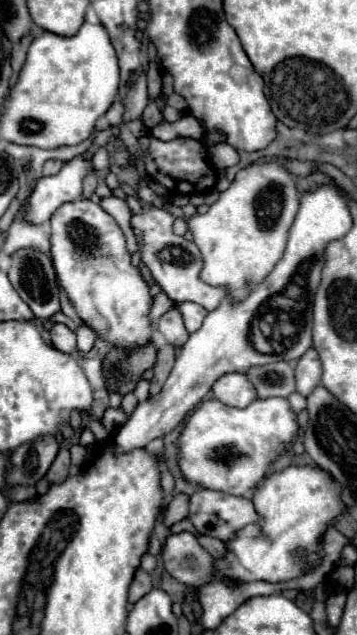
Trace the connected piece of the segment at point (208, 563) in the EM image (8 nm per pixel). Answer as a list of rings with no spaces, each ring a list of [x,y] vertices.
[[[173,533],[161,551],[163,565],[169,575],[187,587],[201,587],[213,581],[213,559],[197,543],[193,533]]]

